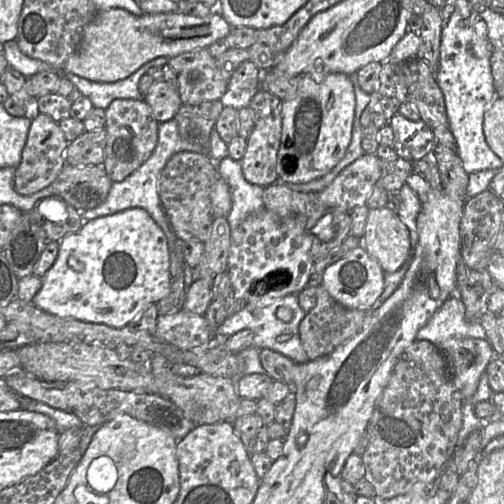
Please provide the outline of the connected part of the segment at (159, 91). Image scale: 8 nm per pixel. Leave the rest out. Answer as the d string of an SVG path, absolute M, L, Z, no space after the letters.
M157 80L149 93L144 97L145 102L158 123L174 119L180 107L183 105L179 93L172 89L165 81Z

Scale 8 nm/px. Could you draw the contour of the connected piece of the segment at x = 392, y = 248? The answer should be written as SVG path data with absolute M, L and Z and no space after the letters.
M392 205L369 211L361 245L379 263L384 273L392 273L399 270L410 260L413 253L410 232Z

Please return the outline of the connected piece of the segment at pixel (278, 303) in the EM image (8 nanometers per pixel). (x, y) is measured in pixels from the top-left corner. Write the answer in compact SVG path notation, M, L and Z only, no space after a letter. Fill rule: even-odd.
M298 294L284 296L264 306L247 303L243 309L222 323L216 335L230 337L241 330L250 329L254 332L253 346L259 350L270 349L288 357L297 364L302 364L309 361L299 336L299 325L305 315L306 312L299 306ZM279 307L292 310L290 321L283 322L276 317L276 311Z

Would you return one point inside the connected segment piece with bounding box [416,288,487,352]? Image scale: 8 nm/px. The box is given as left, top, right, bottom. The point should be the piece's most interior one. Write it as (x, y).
(449, 322)

